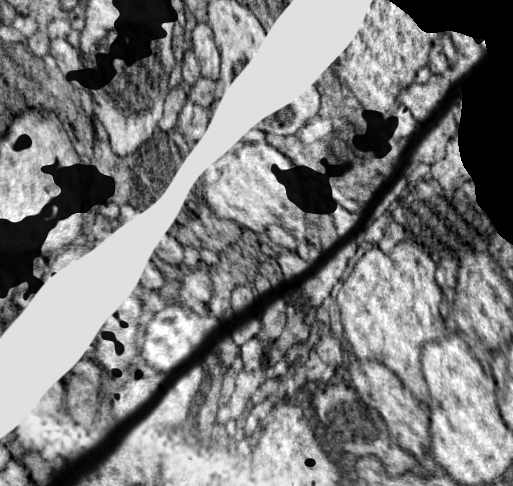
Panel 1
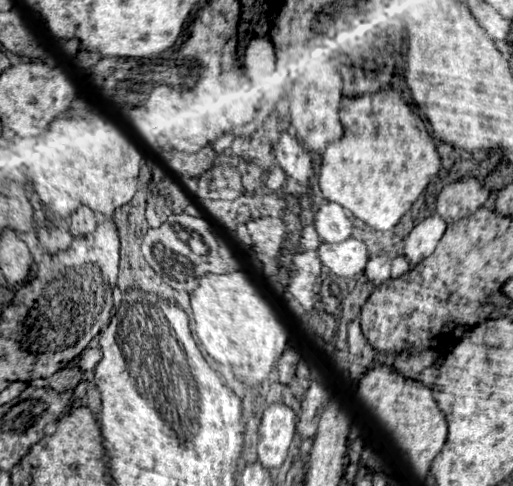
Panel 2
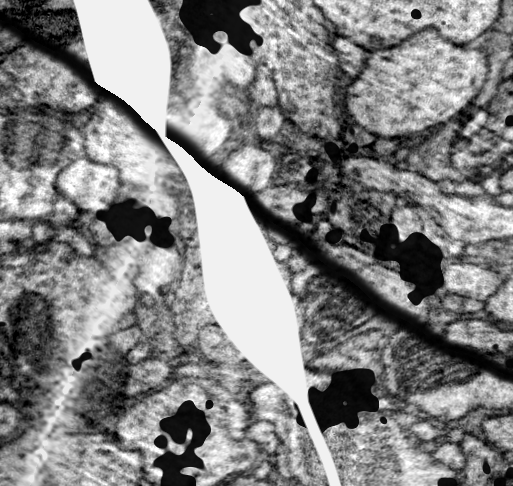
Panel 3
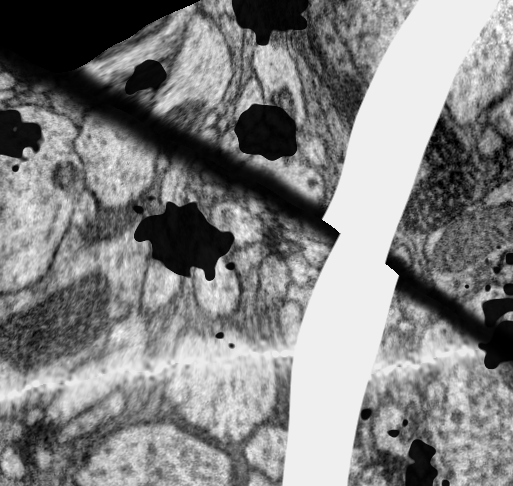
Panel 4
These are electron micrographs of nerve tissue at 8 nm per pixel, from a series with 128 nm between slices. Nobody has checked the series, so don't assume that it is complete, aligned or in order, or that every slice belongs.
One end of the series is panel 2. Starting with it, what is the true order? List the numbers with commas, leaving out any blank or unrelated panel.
2, 3, 4, 1

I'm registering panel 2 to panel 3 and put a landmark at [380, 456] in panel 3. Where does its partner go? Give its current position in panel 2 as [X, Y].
[79, 330]

